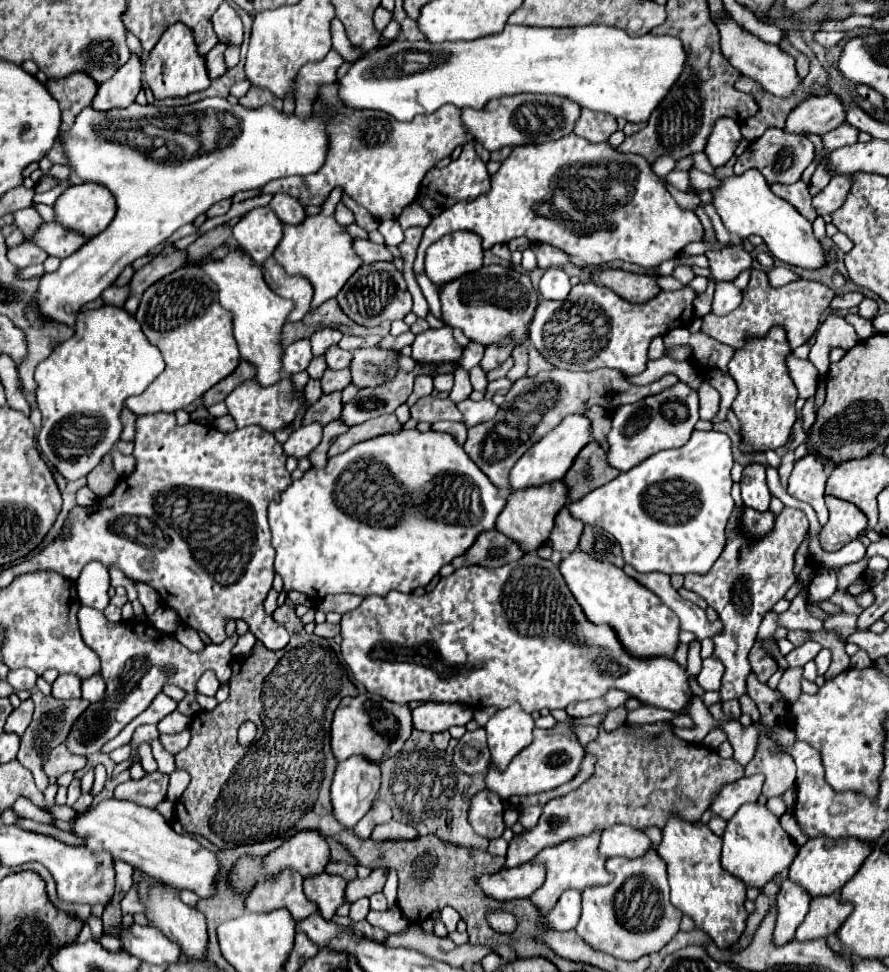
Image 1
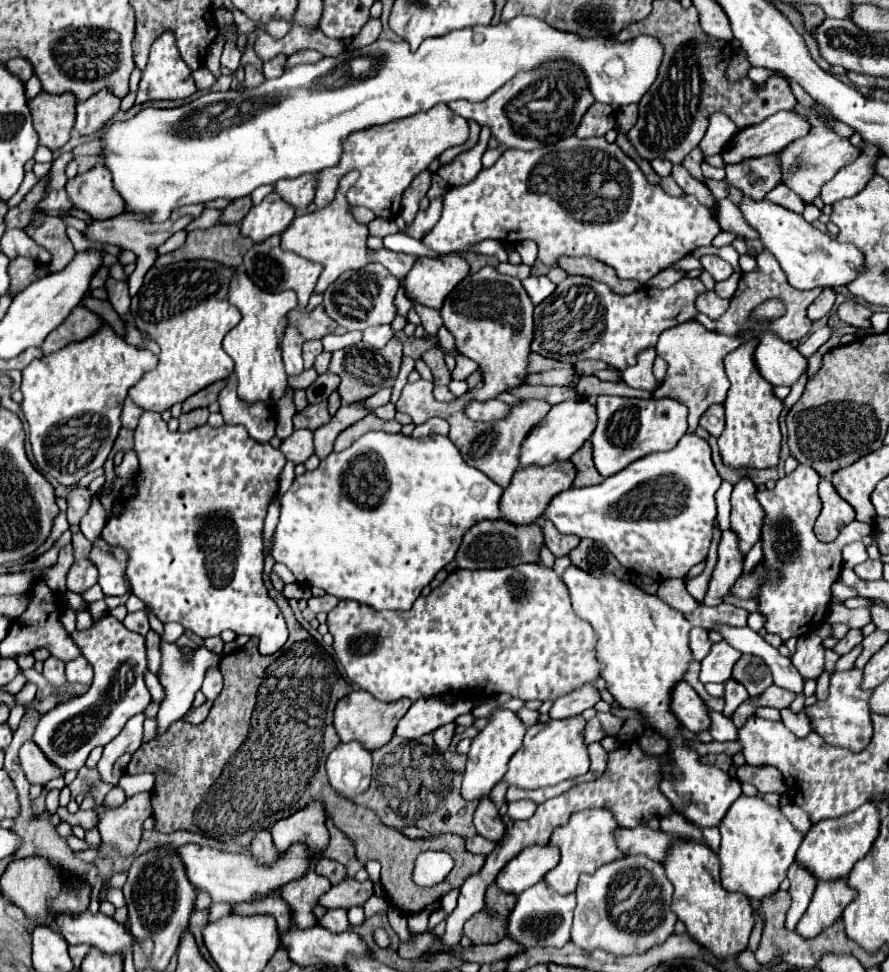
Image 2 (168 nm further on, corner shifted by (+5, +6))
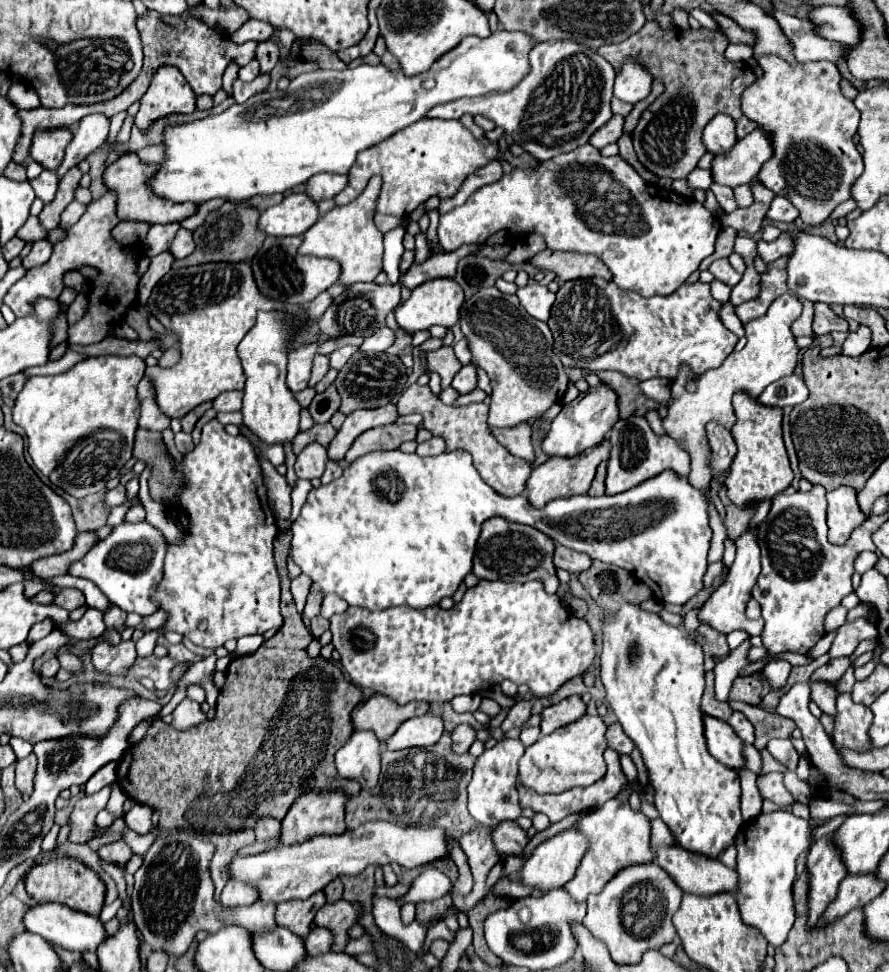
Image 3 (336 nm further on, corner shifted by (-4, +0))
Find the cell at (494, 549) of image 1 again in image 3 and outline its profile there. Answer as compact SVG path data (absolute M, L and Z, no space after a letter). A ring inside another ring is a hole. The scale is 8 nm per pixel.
M490 518L482 524L482 534L476 544L472 572L484 580L504 580L504 582L540 580L548 594L556 594L560 582L556 576L552 554L554 554L554 540L550 540L550 536L542 534L540 530L508 522L504 518Z

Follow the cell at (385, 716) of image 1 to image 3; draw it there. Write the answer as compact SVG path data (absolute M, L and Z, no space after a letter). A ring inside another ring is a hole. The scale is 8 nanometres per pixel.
M372 694L368 700L354 708L352 724L354 730L372 730L380 742L386 742L404 720L424 714L428 714L426 702L410 702L406 706L398 706L382 694Z

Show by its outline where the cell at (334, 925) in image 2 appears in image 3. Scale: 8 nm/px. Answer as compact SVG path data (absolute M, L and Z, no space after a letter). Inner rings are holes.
M314 926L312 932L304 938L308 956L320 956L322 952L330 952L334 944L334 934L328 932L328 928L318 928Z

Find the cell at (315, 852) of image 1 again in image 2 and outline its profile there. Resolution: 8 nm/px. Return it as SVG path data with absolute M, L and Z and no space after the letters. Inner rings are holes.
M309 802L305 808L295 814L275 822L273 826L273 842L275 848L287 850L293 842L309 842L309 846L317 846L317 850L325 850L329 844L329 832L325 826L327 814L323 802Z

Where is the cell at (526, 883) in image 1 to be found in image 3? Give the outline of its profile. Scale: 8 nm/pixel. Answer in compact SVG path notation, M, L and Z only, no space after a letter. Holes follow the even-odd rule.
M576 828L564 830L534 848L532 856L524 862L524 866L518 874L518 880L522 880L522 884L526 884L528 888L538 888L538 892L548 892L552 888L560 888L574 876L576 866L580 864L586 850L588 850L588 840Z

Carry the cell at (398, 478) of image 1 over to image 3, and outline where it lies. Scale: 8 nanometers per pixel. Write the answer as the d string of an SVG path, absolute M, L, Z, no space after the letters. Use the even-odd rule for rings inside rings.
M398 448L378 450L354 460L344 468L344 474L330 484L322 484L308 492L300 516L290 526L290 556L300 566L302 574L310 576L324 594L338 594L350 606L372 612L400 604L426 608L456 592L458 584L472 570L472 556L482 522L502 516L510 522L532 526L566 548L586 552L600 562L634 572L638 580L652 588L660 602L684 604L704 586L702 576L708 566L706 556L712 540L708 506L706 492L694 488L686 476L660 472L658 476L644 480L644 484L638 484L638 488L630 488L622 494L558 498L548 502L546 508L536 510L522 494L506 498L494 492L480 480L478 470L472 466L472 456L466 450L442 452L426 458L416 452L406 454Z

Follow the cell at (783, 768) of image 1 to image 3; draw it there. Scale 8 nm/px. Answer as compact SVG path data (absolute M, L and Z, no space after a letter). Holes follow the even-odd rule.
M770 772L758 778L758 790L762 794L762 798L772 800L778 806L790 806L794 802L792 794L784 788L782 784L782 774L780 772Z

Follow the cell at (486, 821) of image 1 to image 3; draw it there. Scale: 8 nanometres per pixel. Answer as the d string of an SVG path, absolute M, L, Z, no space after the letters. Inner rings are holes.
M504 820L498 824L498 828L492 830L492 840L496 844L496 850L504 856L520 854L528 842L528 834L512 820Z

